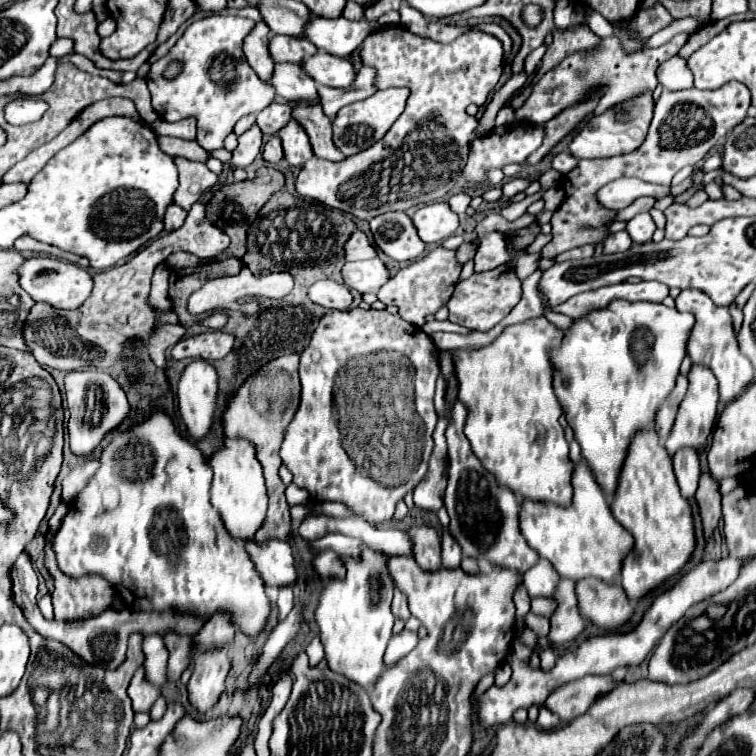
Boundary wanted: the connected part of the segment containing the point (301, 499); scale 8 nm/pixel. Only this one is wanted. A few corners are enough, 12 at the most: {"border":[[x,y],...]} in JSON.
{"border":[[291,483],[287,493],[289,505],[301,505],[309,501],[305,489]]}

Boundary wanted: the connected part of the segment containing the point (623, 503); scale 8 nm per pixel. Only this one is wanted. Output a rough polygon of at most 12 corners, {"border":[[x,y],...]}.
{"border":[[655,431],[631,443],[611,511],[639,601],[691,559],[693,507]]}

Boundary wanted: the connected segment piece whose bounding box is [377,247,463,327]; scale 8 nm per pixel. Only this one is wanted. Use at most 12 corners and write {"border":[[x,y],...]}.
{"border":[[435,247],[377,293],[423,327],[451,297],[463,265]]}

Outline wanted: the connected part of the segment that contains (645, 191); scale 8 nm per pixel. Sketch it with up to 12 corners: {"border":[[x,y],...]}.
{"border":[[617,179],[597,191],[597,203],[621,211],[637,197],[667,197],[669,187]]}

